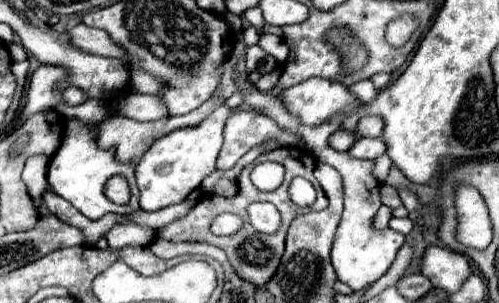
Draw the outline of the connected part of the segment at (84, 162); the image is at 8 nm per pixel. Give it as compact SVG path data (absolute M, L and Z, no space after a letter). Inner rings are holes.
M69 120L67 122L67 140L59 146L59 150L55 152L55 156L51 156L49 166L47 166L47 184L49 188L63 196L65 200L69 200L81 214L85 214L91 220L99 220L101 216L105 216L107 212L115 212L115 214L131 214L135 210L139 210L139 190L135 184L135 174L133 174L133 164L123 164L117 162L113 158L115 150L101 150L95 144L95 130L91 128L91 124L85 124L81 120ZM111 176L125 176L131 188L131 200L125 206L117 206L113 202L109 202L109 198L105 196L103 188L107 184L107 180Z

